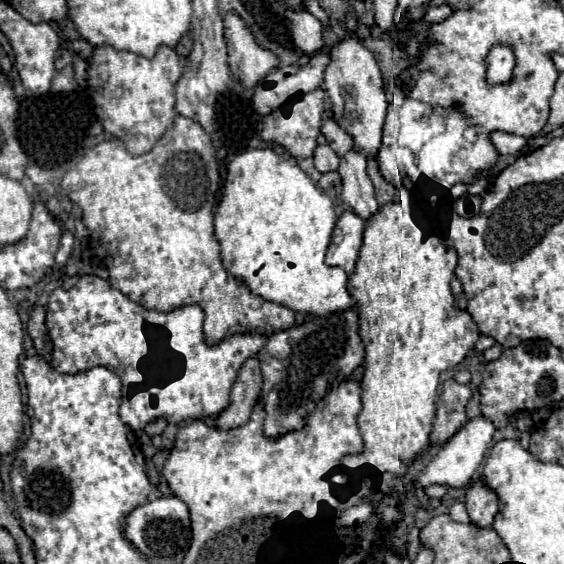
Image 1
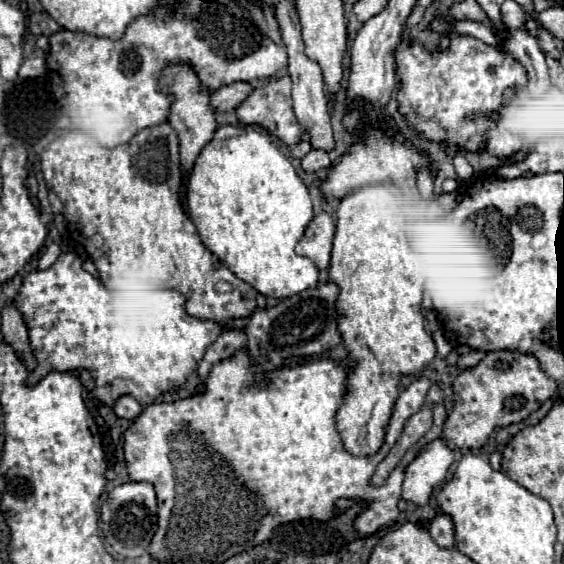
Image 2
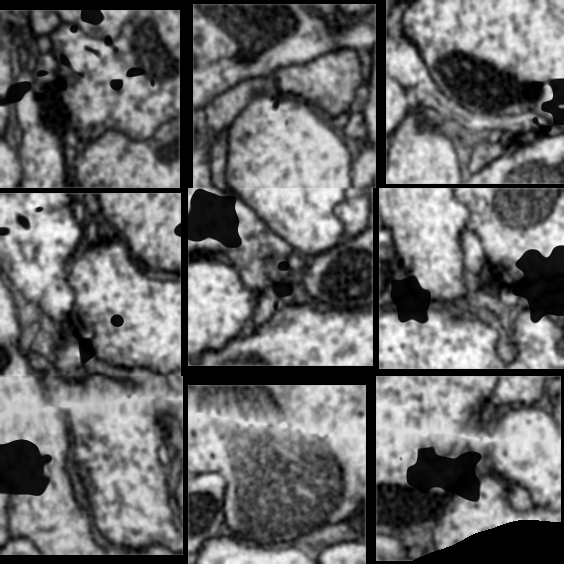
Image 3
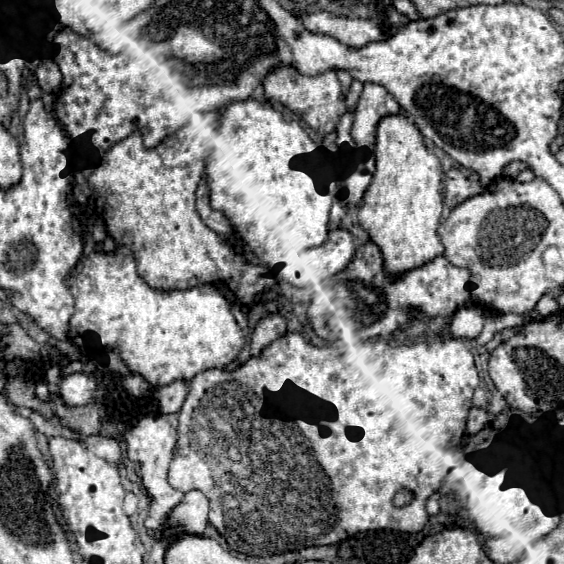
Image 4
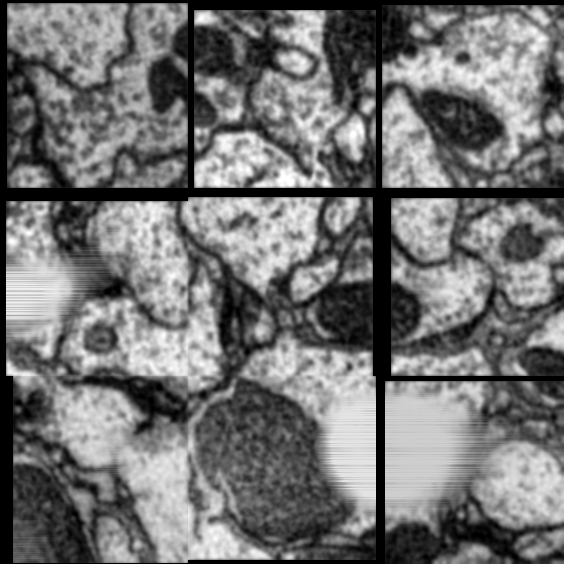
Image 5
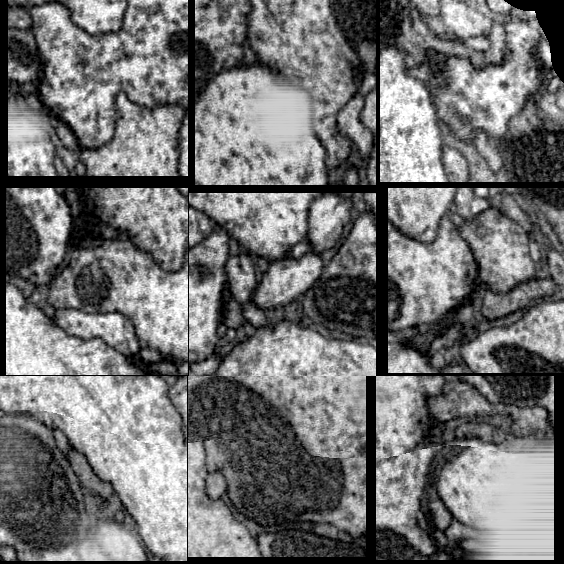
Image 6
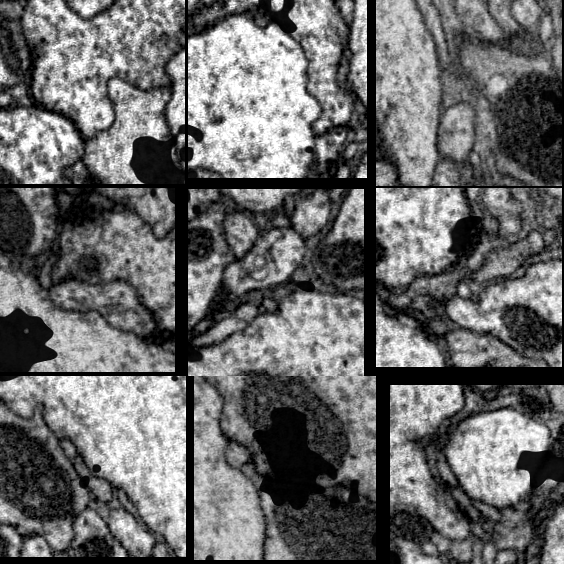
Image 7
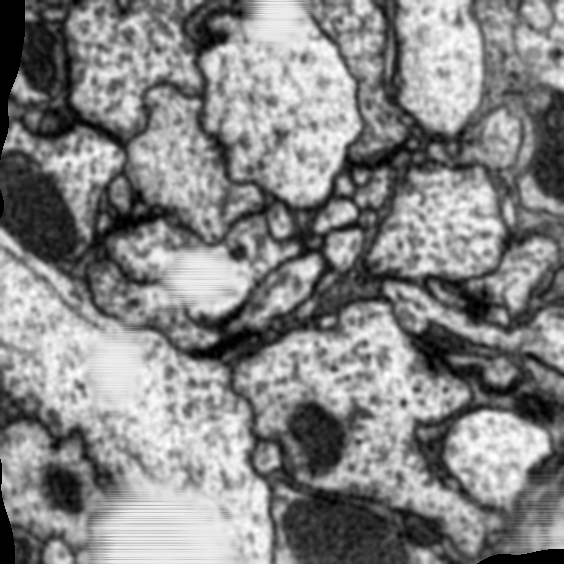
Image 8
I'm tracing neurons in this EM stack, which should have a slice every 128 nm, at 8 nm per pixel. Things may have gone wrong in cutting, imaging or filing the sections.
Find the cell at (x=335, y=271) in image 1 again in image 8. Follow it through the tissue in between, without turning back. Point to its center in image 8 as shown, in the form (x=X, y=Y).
(x=278, y=98)

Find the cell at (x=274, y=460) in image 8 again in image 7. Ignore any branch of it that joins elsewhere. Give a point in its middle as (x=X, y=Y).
(x=237, y=455)

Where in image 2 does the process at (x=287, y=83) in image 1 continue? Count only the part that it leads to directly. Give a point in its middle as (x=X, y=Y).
(x=229, y=98)

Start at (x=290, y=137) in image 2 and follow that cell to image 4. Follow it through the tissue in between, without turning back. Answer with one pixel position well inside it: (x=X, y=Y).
(x=318, y=99)

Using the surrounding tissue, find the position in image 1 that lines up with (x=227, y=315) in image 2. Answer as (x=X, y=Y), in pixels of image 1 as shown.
(x=258, y=326)

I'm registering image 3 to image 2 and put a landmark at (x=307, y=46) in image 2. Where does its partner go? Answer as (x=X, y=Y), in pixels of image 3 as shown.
(x=335, y=20)

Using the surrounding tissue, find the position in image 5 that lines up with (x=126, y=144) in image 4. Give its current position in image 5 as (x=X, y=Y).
(x=114, y=177)

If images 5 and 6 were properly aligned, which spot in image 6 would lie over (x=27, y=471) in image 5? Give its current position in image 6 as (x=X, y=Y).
(x=22, y=428)

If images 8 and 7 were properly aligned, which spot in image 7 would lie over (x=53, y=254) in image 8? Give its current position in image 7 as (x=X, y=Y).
(x=9, y=246)

